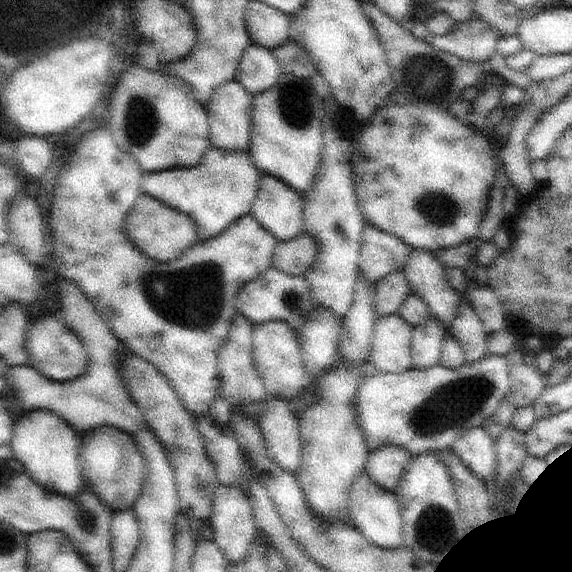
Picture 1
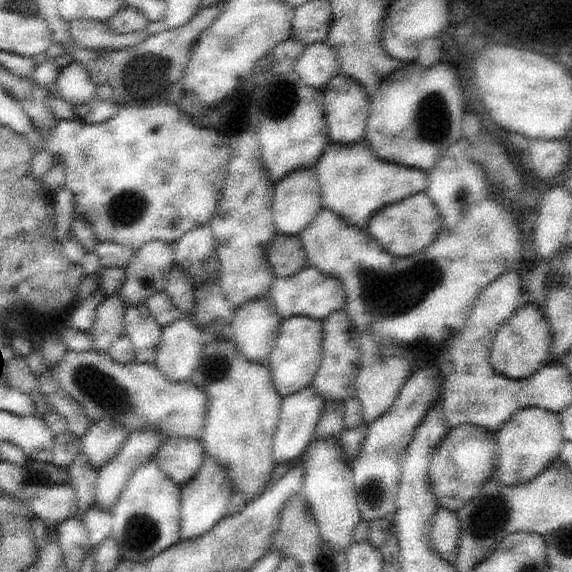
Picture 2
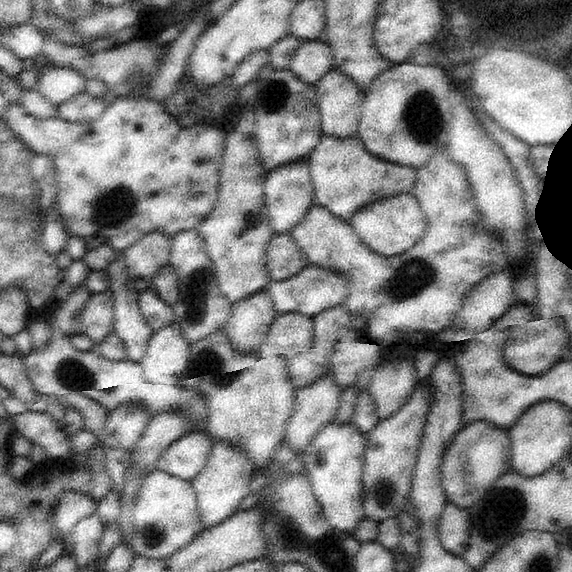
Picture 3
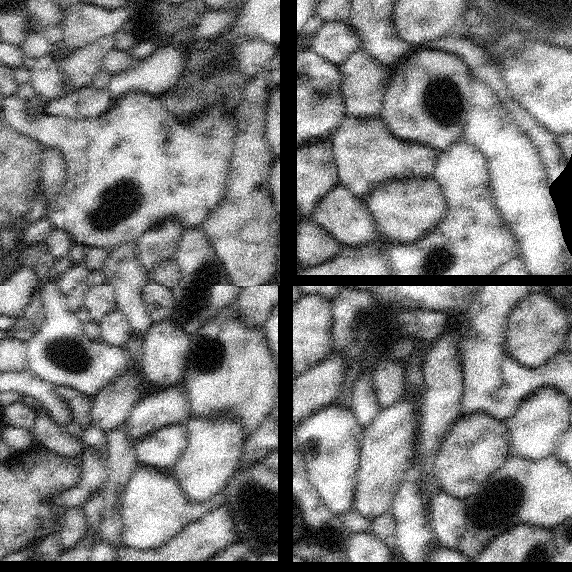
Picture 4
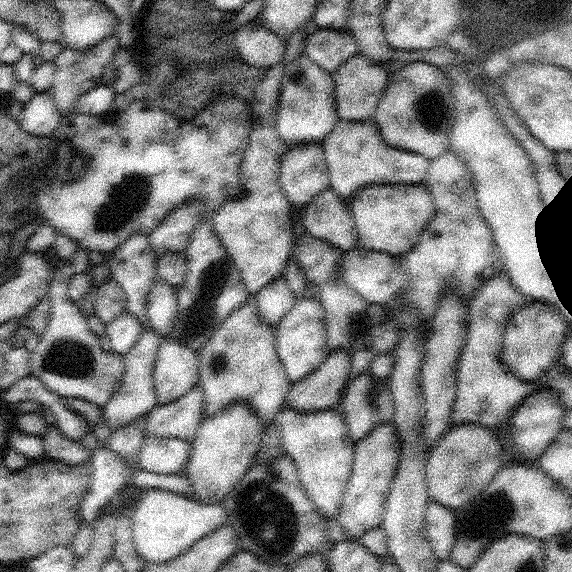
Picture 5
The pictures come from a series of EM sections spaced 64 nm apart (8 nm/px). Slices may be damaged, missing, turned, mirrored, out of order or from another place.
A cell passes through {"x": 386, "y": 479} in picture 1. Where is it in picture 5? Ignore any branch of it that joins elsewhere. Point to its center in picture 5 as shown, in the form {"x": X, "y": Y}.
{"x": 161, "y": 456}

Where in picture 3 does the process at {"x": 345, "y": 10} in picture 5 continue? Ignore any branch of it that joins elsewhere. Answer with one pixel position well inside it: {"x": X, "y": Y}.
{"x": 309, "y": 21}

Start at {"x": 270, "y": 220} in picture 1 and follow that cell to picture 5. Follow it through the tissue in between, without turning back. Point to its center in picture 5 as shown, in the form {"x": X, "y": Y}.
{"x": 307, "y": 172}

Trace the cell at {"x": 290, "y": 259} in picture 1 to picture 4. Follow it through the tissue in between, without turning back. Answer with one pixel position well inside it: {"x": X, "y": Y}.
{"x": 313, "y": 246}

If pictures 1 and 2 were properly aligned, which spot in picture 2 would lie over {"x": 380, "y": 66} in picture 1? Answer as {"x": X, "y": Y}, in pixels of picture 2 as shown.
{"x": 191, "y": 66}

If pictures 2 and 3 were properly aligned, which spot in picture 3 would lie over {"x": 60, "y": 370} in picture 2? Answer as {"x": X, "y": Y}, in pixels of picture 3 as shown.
{"x": 49, "y": 372}

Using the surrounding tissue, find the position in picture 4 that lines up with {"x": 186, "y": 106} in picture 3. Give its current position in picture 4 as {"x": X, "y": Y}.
{"x": 190, "y": 104}

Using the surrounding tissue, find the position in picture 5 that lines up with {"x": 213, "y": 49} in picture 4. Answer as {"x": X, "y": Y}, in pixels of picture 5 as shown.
{"x": 220, "y": 49}

